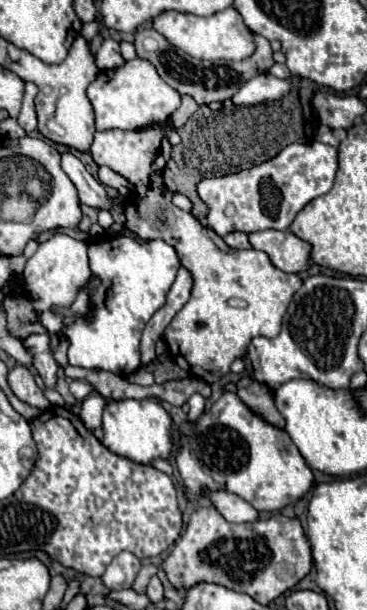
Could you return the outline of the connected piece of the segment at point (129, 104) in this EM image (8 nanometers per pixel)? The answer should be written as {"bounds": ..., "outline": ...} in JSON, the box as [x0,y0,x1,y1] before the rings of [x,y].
{"bounds":[87,57,181,131],"outline":[[[139,57],[127,61],[117,69],[101,71],[97,79],[87,87],[87,99],[93,105],[95,125],[99,131],[105,129],[137,131],[153,123],[165,123],[181,103],[181,95],[159,77],[159,73],[149,61]]]}

